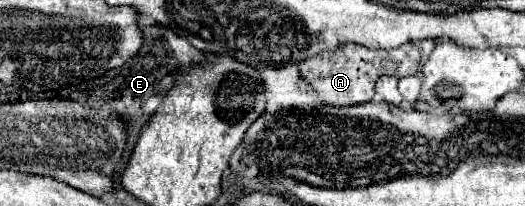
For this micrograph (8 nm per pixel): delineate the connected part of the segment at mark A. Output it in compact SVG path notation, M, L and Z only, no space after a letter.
M414 43L402 45L392 51L374 51L360 45L342 45L336 51L324 51L298 65L302 77L314 87L314 91L330 105L362 105L374 97L374 83L380 75L408 77L416 75L420 67L420 49Z

